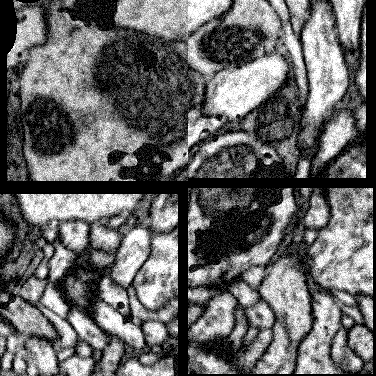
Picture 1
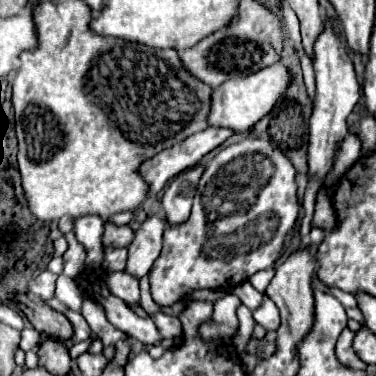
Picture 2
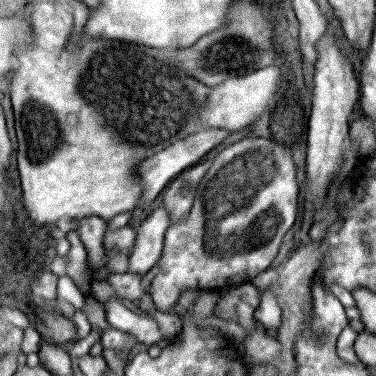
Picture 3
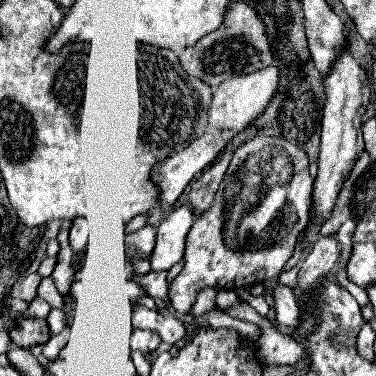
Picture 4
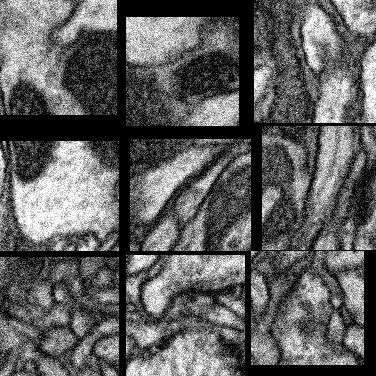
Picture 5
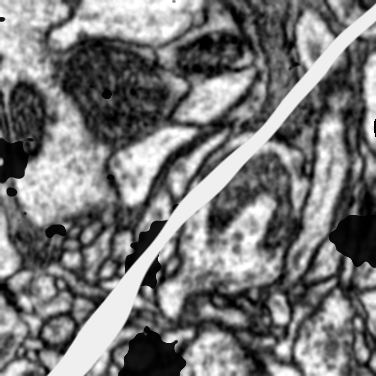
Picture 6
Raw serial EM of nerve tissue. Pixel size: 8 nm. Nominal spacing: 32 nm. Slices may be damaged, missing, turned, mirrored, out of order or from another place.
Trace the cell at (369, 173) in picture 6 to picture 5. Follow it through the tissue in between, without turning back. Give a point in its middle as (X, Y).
(375, 155)

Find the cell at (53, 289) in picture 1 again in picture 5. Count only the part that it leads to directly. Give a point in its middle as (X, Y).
(62, 296)

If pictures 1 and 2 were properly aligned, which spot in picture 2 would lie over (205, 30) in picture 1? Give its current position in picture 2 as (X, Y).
(215, 40)

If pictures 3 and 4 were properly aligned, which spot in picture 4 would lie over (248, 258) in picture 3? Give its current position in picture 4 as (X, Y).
(266, 258)

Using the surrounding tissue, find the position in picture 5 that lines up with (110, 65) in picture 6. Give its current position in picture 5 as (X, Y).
(109, 61)

